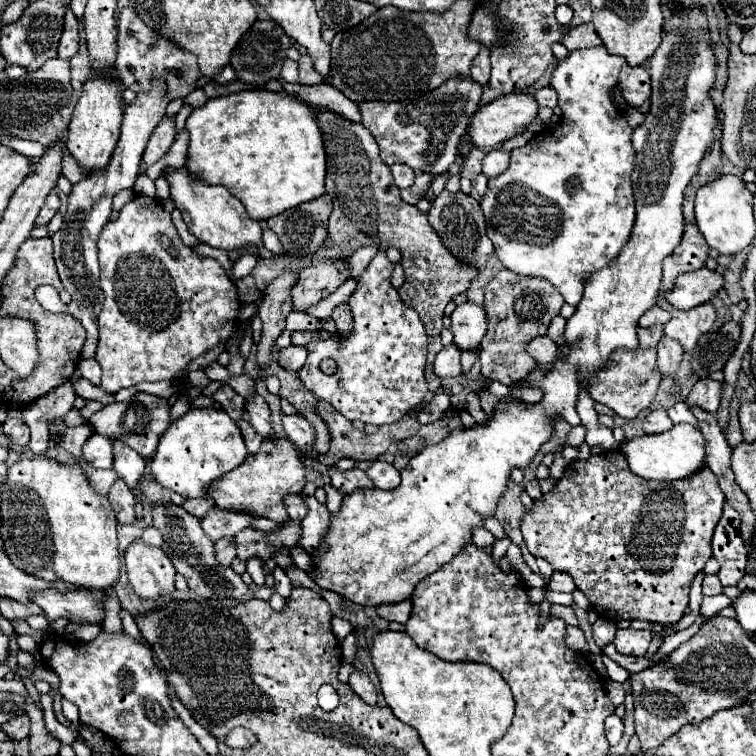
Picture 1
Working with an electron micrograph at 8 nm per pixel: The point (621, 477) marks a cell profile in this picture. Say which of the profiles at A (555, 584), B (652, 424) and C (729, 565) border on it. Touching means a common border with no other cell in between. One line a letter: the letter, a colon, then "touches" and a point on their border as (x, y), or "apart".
A: touches (568, 575)
B: apart
C: touches (714, 528)

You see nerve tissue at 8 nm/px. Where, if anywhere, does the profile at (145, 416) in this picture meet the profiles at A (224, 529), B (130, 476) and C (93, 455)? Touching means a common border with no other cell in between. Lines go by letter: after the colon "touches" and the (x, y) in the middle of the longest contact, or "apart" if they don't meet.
A: apart
B: touches (132, 449)
C: touches (104, 435)

